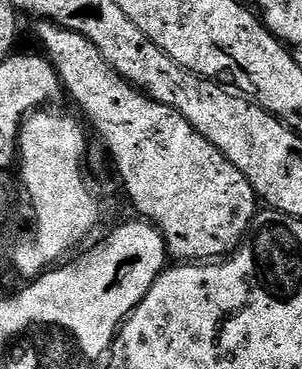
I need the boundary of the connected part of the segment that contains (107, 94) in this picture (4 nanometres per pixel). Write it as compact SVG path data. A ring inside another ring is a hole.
M39 20L38 25L34 29L34 33L38 36L38 41L43 45L44 56L50 62L50 66L56 71L58 80L62 83L65 96L71 97L78 104L77 112L88 122L89 128L98 132L100 140L106 144L106 149L110 152L110 157L114 160L114 165L118 168L118 177L126 184L126 193L130 196L130 201L134 204L134 209L139 218L145 219L154 225L162 237L166 240L166 252L175 262L178 263L206 263L211 259L222 259L234 252L238 247L238 242L247 236L250 220L254 218L256 212L256 194L254 188L248 183L248 179L244 179L244 175L240 175L240 171L236 171L236 167L232 167L232 163L228 163L228 159L224 159L224 155L220 155L220 151L216 151L216 147L212 147L212 143L208 143L208 139L204 139L195 129L188 123L188 119L184 119L184 115L180 115L172 107L168 107L159 101L151 101L145 93L134 88L129 81L122 78L113 67L100 55L100 51L96 51L96 47L88 39L84 39L84 35L76 35L76 31L68 31L61 29L59 25L52 21Z

